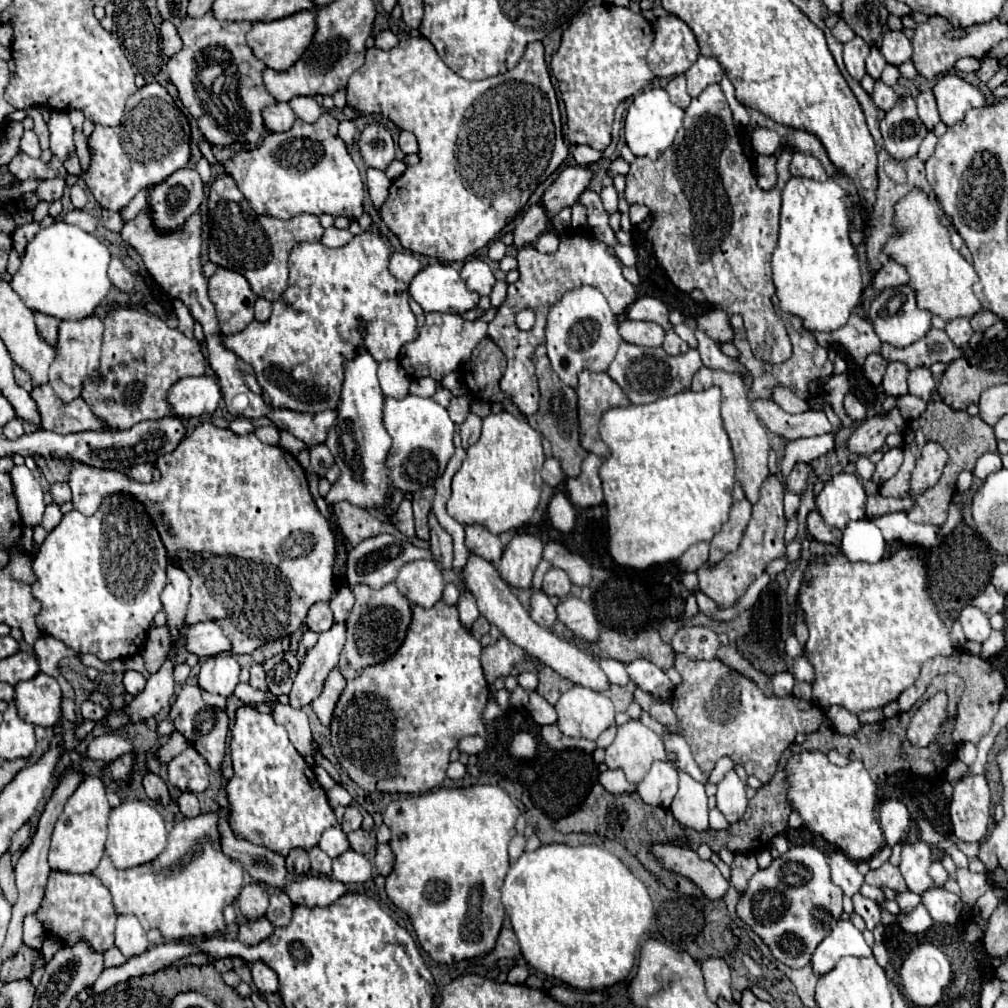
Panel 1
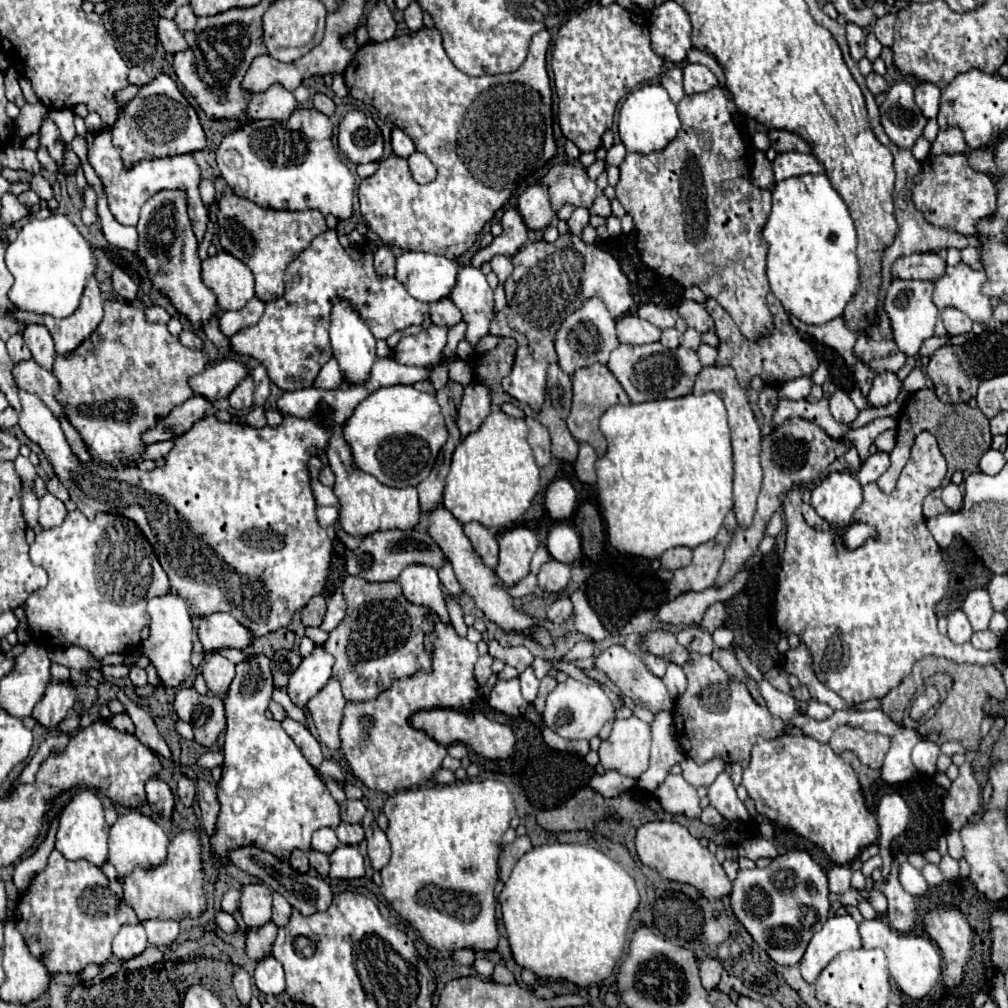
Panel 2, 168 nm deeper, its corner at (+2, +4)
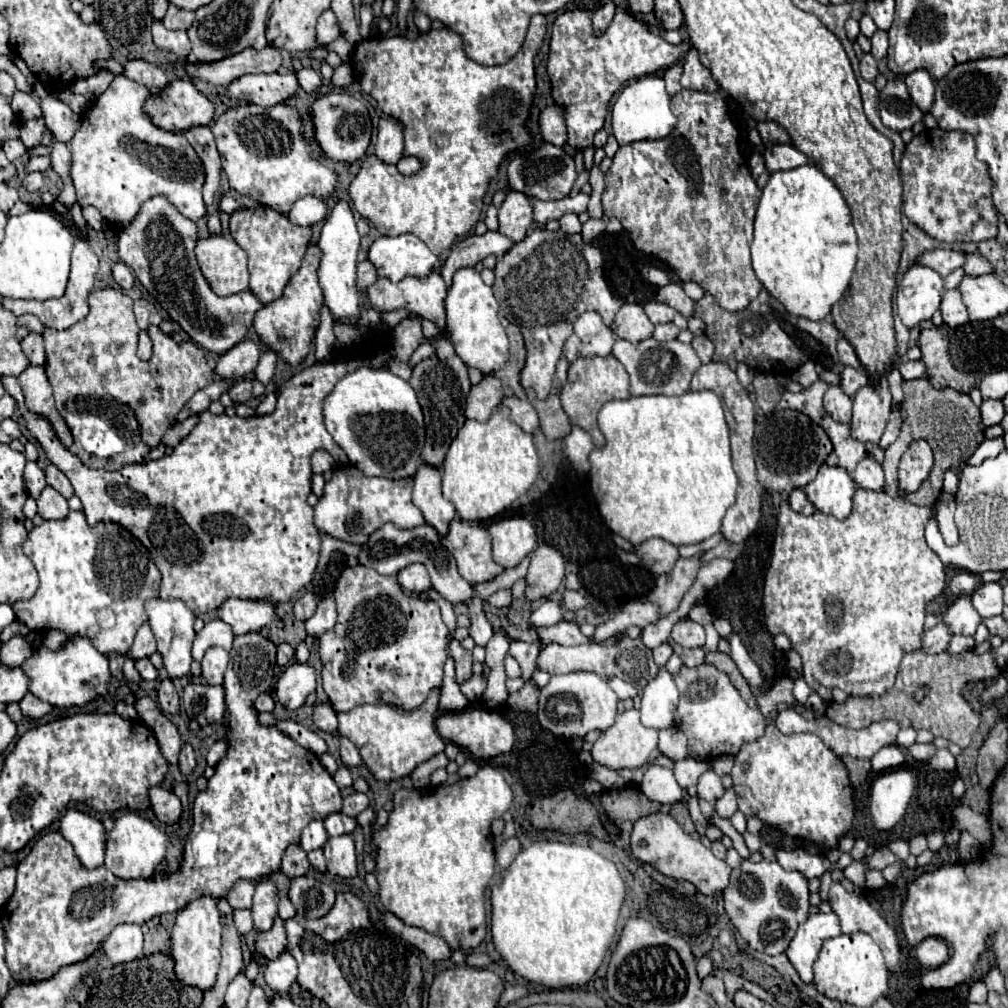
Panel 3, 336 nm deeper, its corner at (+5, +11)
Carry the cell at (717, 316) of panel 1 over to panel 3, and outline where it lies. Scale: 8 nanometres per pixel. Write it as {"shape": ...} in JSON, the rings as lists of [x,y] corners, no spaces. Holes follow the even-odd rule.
{"shape":[[[667,284],[667,286],[659,288],[657,294],[655,294],[655,300],[669,304],[669,306],[675,308],[677,312],[681,312],[685,318],[693,316],[693,312],[695,312],[695,302],[693,302],[693,300],[683,292],[683,288],[677,286],[677,284]]]}

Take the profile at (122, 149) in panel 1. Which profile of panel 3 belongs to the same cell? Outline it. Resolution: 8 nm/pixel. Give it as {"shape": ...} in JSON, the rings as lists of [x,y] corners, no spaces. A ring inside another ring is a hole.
{"shape":[[[173,80],[165,90],[145,104],[153,122],[165,130],[183,132],[191,126],[205,126],[213,120],[213,102],[189,80]]]}

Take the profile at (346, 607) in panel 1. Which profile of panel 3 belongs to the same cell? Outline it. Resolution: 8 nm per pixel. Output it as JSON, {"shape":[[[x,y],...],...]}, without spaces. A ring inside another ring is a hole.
{"shape":[[[323,598],[317,606],[317,612],[305,620],[305,630],[309,636],[313,638],[319,638],[323,636],[325,632],[333,630],[335,626],[335,618],[337,618],[337,612],[335,612],[335,602],[333,598]]]}

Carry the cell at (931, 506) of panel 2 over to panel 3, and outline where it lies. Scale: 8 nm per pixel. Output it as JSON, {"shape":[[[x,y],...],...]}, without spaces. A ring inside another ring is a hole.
{"shape":[[[915,378],[909,382],[903,382],[903,392],[905,392],[905,400],[901,404],[901,418],[903,418],[903,426],[901,426],[901,434],[899,438],[885,450],[885,462],[883,462],[883,470],[885,470],[885,492],[889,496],[905,496],[905,500],[919,504],[919,506],[929,506],[933,508],[939,494],[941,494],[941,486],[943,486],[943,474],[949,468],[961,466],[967,462],[967,458],[977,450],[977,446],[985,440],[985,426],[981,424],[981,412],[979,408],[971,402],[969,394],[951,390],[951,388],[943,388],[937,390],[929,384],[927,378]],[[913,440],[927,440],[927,444],[933,448],[933,472],[929,474],[929,480],[925,480],[925,484],[921,484],[921,488],[913,494],[909,492],[901,492],[899,488],[899,480],[897,480],[897,466],[899,466],[899,458],[903,456],[903,452],[909,448],[909,444]]]}

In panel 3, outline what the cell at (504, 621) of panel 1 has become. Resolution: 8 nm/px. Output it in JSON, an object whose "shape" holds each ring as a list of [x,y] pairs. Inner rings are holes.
{"shape":[[[419,464],[413,480],[413,504],[423,512],[425,522],[431,524],[439,536],[445,536],[449,522],[455,518],[455,506],[441,494],[441,470],[431,464]]]}

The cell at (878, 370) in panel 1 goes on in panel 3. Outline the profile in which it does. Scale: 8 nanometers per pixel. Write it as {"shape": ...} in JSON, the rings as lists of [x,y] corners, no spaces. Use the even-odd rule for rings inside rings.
{"shape":[[[845,368],[843,372],[841,372],[841,390],[847,394],[847,396],[855,396],[855,392],[859,390],[859,388],[863,388],[863,386],[867,386],[867,376],[863,374],[863,372],[859,372],[859,370],[855,370],[855,368]]]}

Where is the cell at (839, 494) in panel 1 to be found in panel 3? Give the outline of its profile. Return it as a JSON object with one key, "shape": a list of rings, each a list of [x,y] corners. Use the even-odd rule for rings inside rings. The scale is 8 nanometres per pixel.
{"shape":[[[821,464],[817,476],[803,488],[809,502],[825,514],[831,514],[839,520],[847,518],[851,512],[851,498],[857,490],[855,482],[847,470],[839,466]]]}

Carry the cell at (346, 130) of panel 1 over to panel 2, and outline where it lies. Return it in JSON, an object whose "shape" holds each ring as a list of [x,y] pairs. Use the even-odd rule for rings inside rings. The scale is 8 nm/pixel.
{"shape":[[[316,93],[316,95],[312,97],[312,101],[314,101],[314,107],[316,107],[318,111],[322,111],[322,113],[326,113],[326,115],[334,115],[334,113],[336,113],[336,105],[334,105],[334,101],[332,101],[330,97],[326,97],[326,95],[322,95],[322,93]]]}

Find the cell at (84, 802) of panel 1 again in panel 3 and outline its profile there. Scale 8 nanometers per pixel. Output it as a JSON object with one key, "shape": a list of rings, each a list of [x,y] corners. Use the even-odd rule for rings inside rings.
{"shape":[[[69,810],[61,818],[61,834],[65,840],[71,842],[75,856],[85,868],[93,870],[103,864],[105,828],[99,820],[77,810]]]}

